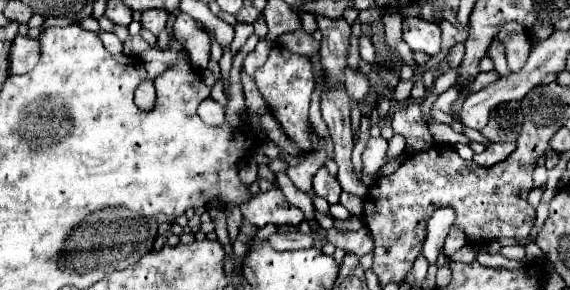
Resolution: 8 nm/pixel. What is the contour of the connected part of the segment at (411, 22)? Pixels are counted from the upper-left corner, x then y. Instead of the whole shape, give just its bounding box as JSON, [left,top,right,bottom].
[402,16,440,56]

